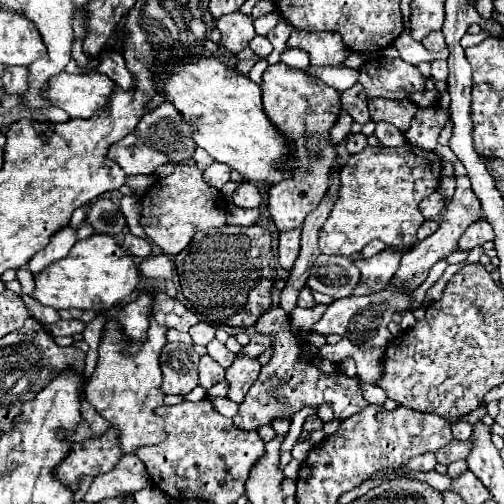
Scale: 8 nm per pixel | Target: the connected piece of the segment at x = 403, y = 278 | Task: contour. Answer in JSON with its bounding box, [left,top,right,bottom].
[390,177,482,293]

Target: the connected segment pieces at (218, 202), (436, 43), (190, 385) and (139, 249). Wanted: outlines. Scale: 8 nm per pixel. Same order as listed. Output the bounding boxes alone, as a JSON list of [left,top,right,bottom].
[[140,165,226,255],[422,31,446,51],[160,343,198,395],[122,233,152,259]]

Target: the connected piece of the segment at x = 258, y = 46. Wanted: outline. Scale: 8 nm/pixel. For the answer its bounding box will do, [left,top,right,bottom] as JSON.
[250,35,272,57]

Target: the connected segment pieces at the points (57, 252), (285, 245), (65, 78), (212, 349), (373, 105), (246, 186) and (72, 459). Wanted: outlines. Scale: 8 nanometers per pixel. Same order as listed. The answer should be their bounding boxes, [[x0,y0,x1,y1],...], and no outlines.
[[28,225,76,275],[278,229,300,273],[44,71,114,119],[208,341,234,369],[367,98,418,131],[230,181,260,209],[54,427,120,493]]

